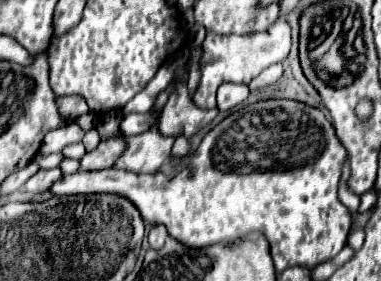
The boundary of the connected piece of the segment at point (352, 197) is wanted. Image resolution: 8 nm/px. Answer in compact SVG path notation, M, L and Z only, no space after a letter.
M342 181L340 183L340 191L338 191L338 195L340 195L340 199L342 199L342 203L352 211L352 213L358 213L358 207L360 207L360 197L356 195L356 193L352 193L348 187L346 187L346 183Z

